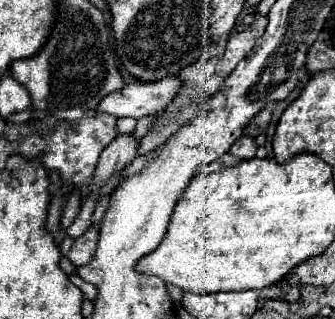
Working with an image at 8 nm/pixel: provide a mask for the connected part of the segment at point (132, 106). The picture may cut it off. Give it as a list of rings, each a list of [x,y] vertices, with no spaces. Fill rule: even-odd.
[[[164,77],[156,83],[130,81],[122,91],[116,91],[102,99],[98,113],[110,113],[114,117],[146,117],[162,111],[180,91],[180,77]]]

